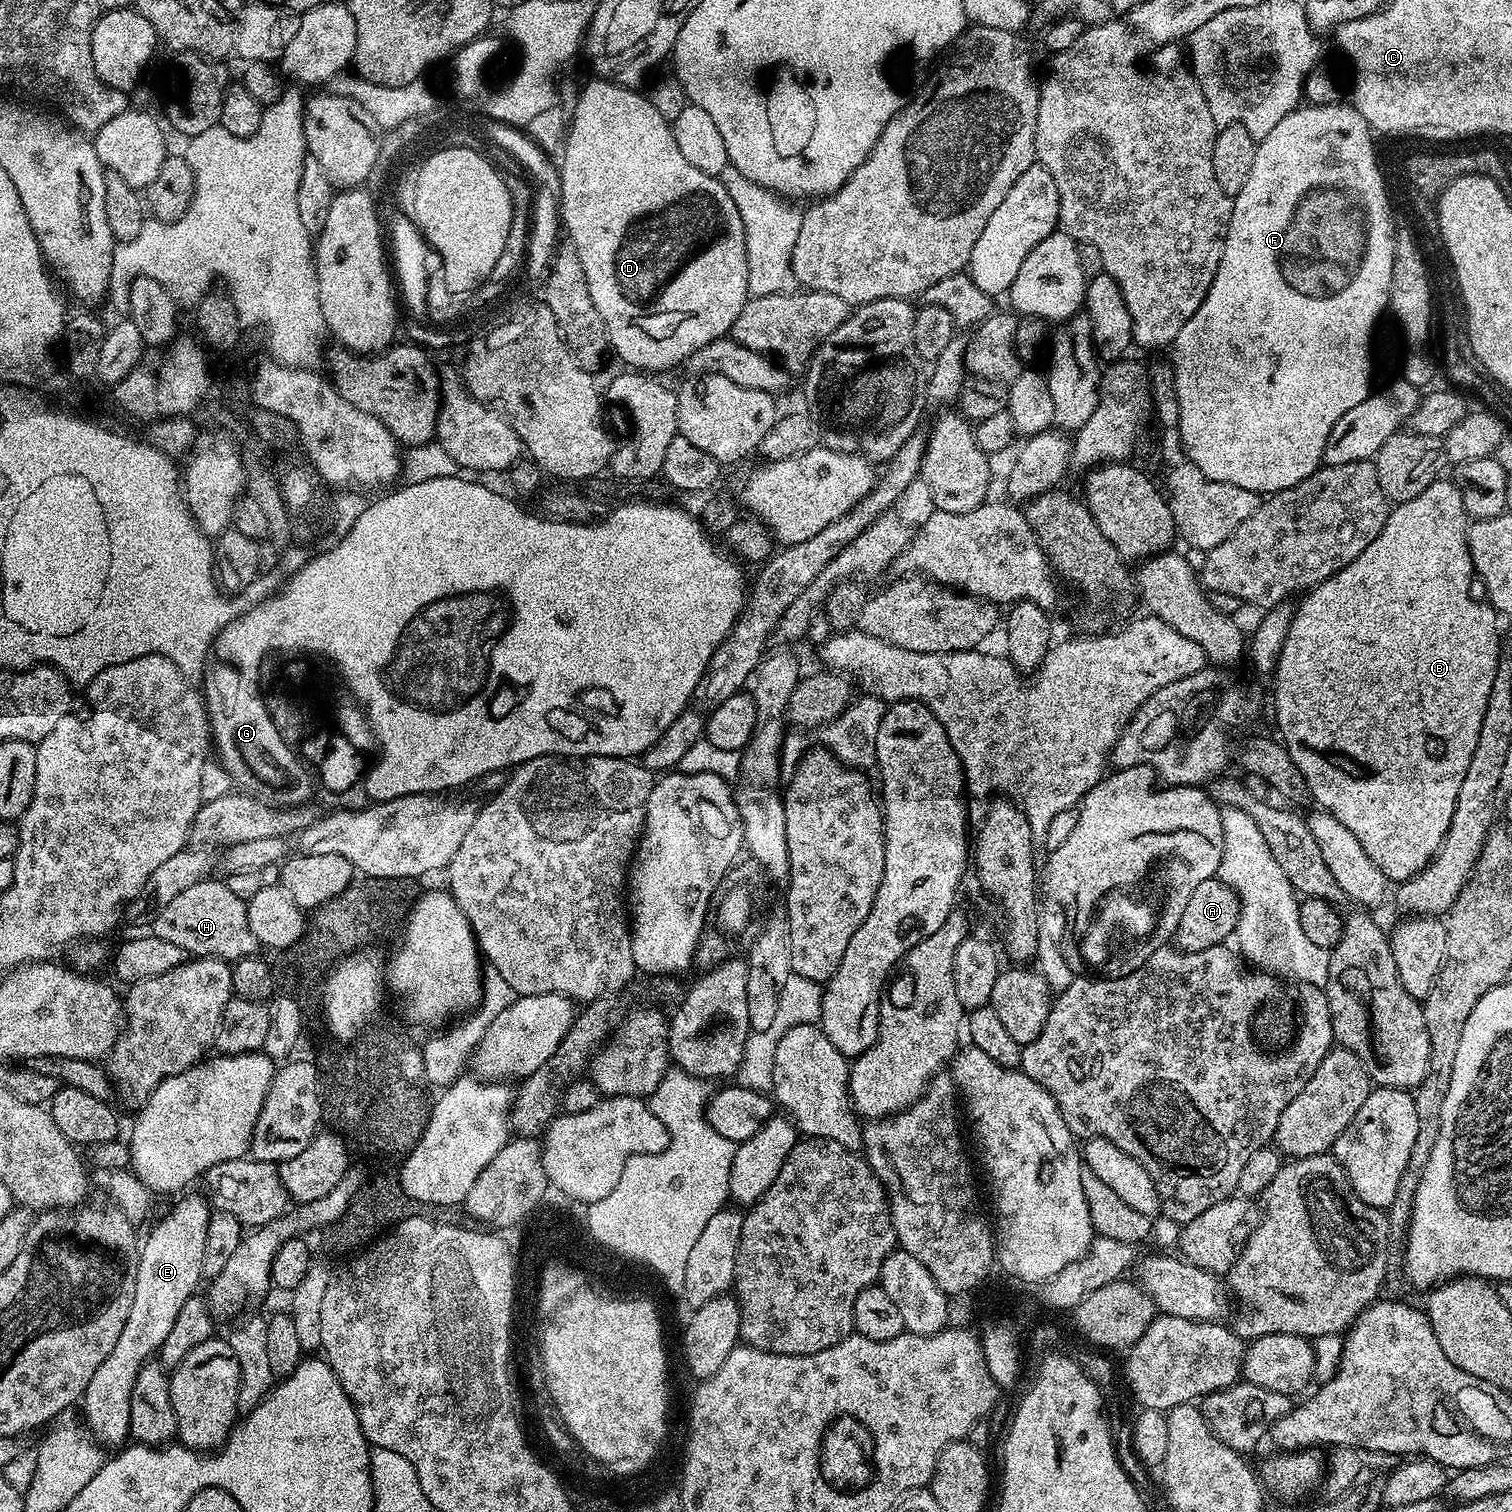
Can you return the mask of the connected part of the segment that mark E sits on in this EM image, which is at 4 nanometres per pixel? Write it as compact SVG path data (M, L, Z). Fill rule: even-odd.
M181 1195L176 1205L157 1222L148 1237L143 1237L139 1249L138 1279L134 1282L134 1303L130 1305L130 1318L126 1318L126 1326L122 1326L122 1334L118 1334L118 1342L114 1342L114 1350L106 1354L102 1366L94 1370L94 1378L90 1378L90 1386L86 1386L82 1397L84 1404L84 1420L88 1423L87 1431L93 1440L101 1445L116 1444L120 1446L129 1439L130 1430L130 1394L134 1394L134 1382L138 1378L138 1370L149 1363L159 1353L162 1342L170 1335L174 1326L174 1318L186 1303L186 1298L197 1295L196 1288L202 1283L202 1254L206 1254L206 1226L210 1222L213 1209L203 1195Z

